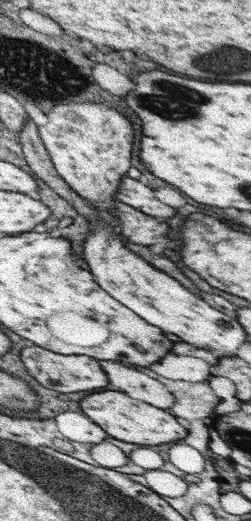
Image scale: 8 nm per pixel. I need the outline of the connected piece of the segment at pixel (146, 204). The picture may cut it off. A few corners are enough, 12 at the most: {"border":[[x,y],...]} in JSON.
{"border":[[123,177],[115,199],[152,217],[172,217],[150,187]]}

